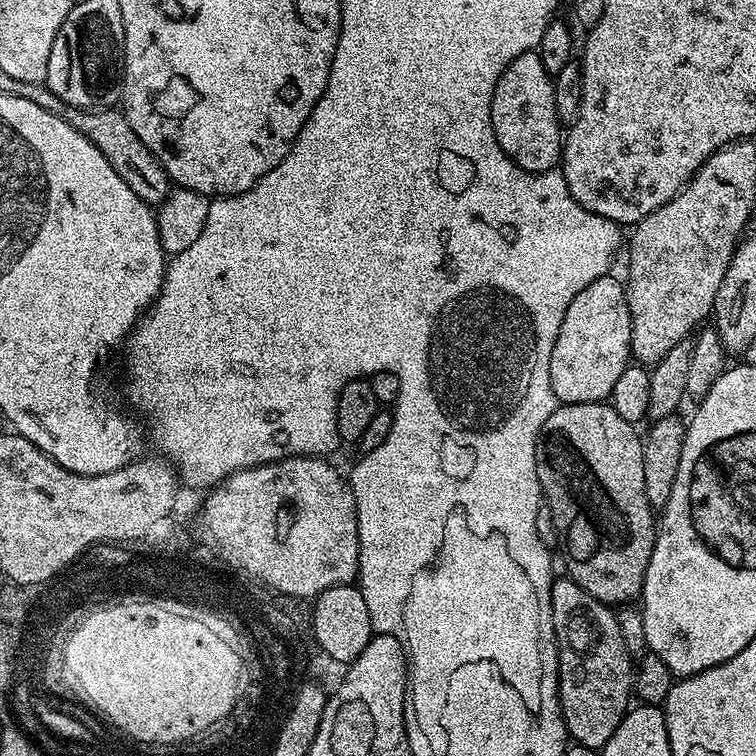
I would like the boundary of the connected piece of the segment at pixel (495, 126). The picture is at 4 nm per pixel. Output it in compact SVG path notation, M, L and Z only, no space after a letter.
M539 51L514 58L498 78L492 95L492 129L498 146L522 170L548 174L562 160L562 125L554 110L553 77L542 66Z

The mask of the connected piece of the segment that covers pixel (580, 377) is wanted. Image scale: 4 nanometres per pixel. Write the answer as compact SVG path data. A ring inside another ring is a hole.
M609 274L590 282L590 286L586 286L586 290L582 290L582 294L578 294L574 298L574 302L570 302L569 308L566 309L566 318L562 318L562 326L558 326L558 338L554 342L554 350L550 354L550 386L554 386L554 394L560 404L599 404L607 401L614 390L614 382L618 382L622 370L626 370L629 366L632 356L632 315L628 309L625 281L623 279L615 280L614 276Z

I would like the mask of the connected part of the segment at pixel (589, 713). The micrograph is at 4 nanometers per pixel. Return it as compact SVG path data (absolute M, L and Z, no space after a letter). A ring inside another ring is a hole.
M570 578L557 579L552 585L552 613L556 631L556 647L560 653L560 709L564 712L564 725L575 743L593 750L604 747L618 730L622 718L629 711L628 696L634 692L634 657L622 642L622 630L616 621L615 611Z

